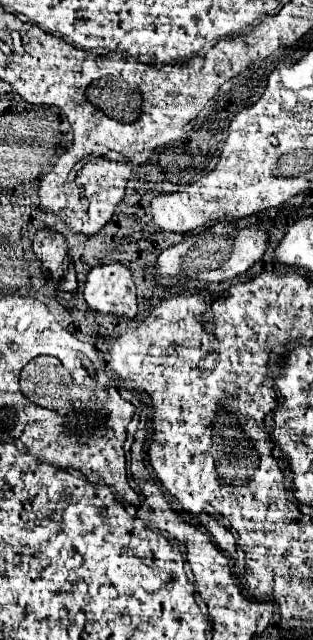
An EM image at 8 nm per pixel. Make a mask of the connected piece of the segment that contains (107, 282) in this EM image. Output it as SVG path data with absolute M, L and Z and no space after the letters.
M102 264L88 272L84 298L98 314L134 320L136 288L130 270L122 264Z

